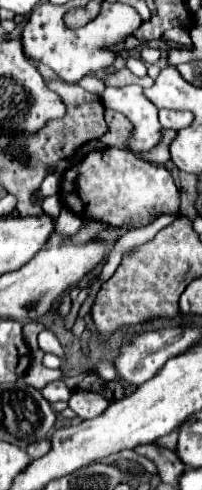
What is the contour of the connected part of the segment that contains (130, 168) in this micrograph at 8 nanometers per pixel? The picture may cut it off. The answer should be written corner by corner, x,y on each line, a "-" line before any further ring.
123,149
95,151
81,161
63,173
59,193
63,203
75,215
83,219
99,219
111,223
113,227
121,225
137,227
151,223
159,215
179,213
179,189
171,173
163,165
141,161
133,153

